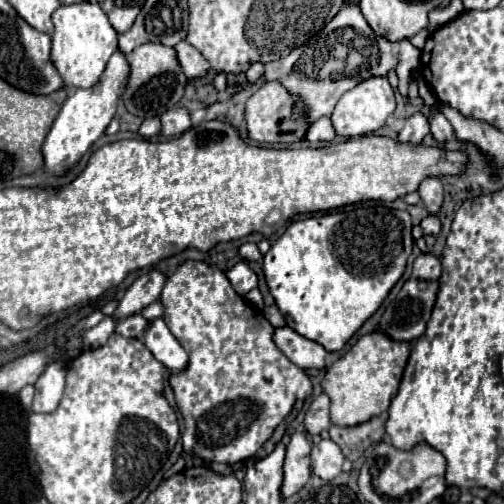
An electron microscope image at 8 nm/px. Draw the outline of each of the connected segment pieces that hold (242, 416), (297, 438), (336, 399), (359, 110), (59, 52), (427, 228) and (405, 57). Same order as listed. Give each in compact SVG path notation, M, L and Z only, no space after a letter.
M187 260L171 276L167 276L161 302L165 306L165 324L189 354L189 366L183 374L171 374L175 400L185 422L183 450L207 462L237 464L255 452L271 438L273 430L291 412L295 400L311 396L309 376L295 366L273 342L273 326L265 316L241 298L227 276L205 262Z
M295 432L287 444L287 456L283 466L283 484L281 484L281 498L287 500L297 494L311 476L311 442L307 434Z
M381 332L361 336L323 376L323 392L331 398L331 422L335 426L357 426L385 412L397 394L409 352L409 342L395 342Z
M367 78L365 82L359 82L353 90L345 92L341 100L337 102L331 120L333 128L343 138L355 138L363 134L377 132L381 126L385 126L385 120L395 112L395 94L387 78Z
M69 4L59 6L53 12L53 24L55 32L51 36L51 60L65 84L71 88L89 88L97 84L107 60L117 50L117 32L109 24L107 14L101 10L99 4Z
M427 216L427 218L423 218L423 220L421 220L421 230L423 230L423 234L433 234L433 236L437 236L437 234L441 232L441 222L439 222L439 218L437 218L437 216Z
M401 40L399 42L399 64L397 64L397 76L399 76L399 92L401 96L407 98L407 84L409 84L409 74L413 68L419 66L419 50L409 42Z

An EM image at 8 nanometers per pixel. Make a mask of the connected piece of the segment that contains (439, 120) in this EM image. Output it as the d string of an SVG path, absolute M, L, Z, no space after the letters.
M441 112L431 114L431 134L441 144L453 138L453 126L449 126L449 120Z

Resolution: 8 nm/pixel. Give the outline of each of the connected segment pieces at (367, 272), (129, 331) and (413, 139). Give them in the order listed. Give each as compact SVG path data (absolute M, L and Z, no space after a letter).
M383 204L369 208L353 206L341 212L293 222L263 258L263 272L269 290L287 324L301 336L319 342L329 352L341 350L403 276L405 264L413 250L411 226L409 212L393 210Z
M135 314L135 316L129 316L121 322L117 322L115 332L121 336L127 336L127 338L143 338L145 326L149 326L149 320L143 318L141 314Z
M415 112L413 116L407 118L407 122L405 122L403 130L399 132L397 140L419 144L427 134L429 134L429 118L423 112Z

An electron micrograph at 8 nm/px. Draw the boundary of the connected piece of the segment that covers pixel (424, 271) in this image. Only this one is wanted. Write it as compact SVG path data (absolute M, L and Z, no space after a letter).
M421 254L413 264L413 278L417 280L437 280L441 276L441 262L431 254Z

